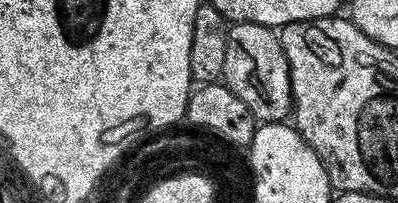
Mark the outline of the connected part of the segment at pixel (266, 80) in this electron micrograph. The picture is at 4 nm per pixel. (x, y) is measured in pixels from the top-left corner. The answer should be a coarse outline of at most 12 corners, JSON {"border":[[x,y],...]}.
{"border":[[235,23],[229,88],[259,121],[291,115],[290,63],[275,29]]}

